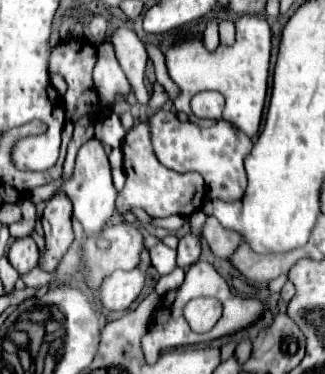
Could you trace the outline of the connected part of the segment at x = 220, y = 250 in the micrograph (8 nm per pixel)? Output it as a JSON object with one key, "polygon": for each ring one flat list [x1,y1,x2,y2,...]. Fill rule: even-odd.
{"polygon":[[208,218,204,224,204,240,208,242,210,250,214,250,216,256,220,258,230,258,234,250,242,244,242,236,234,230,222,228,222,224,216,218]]}

